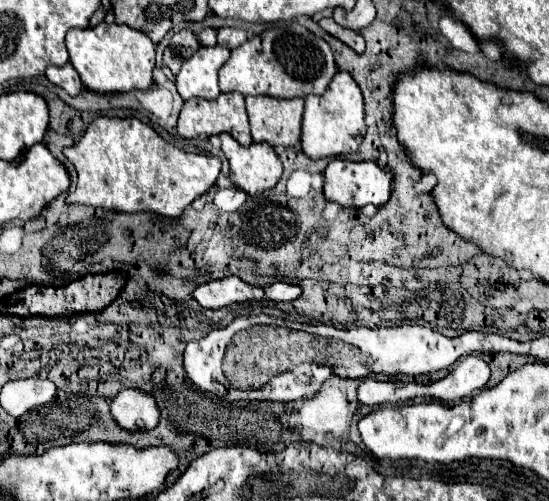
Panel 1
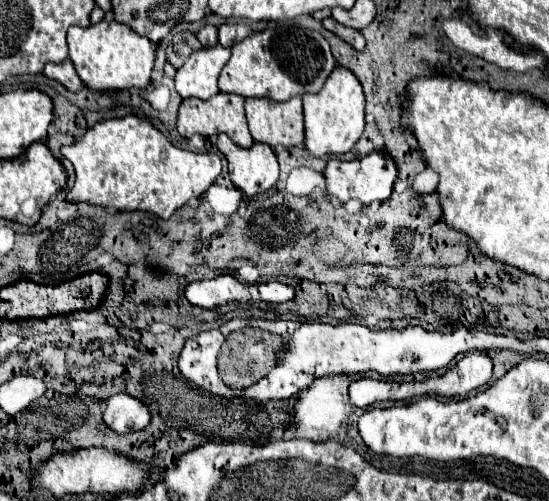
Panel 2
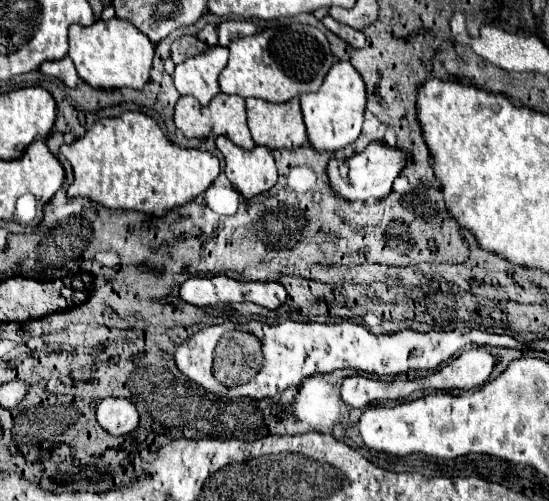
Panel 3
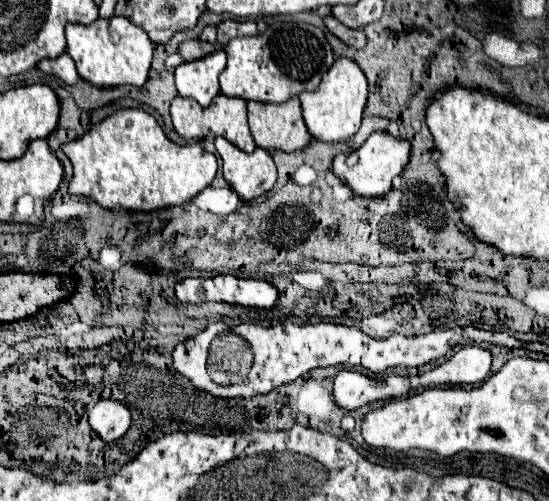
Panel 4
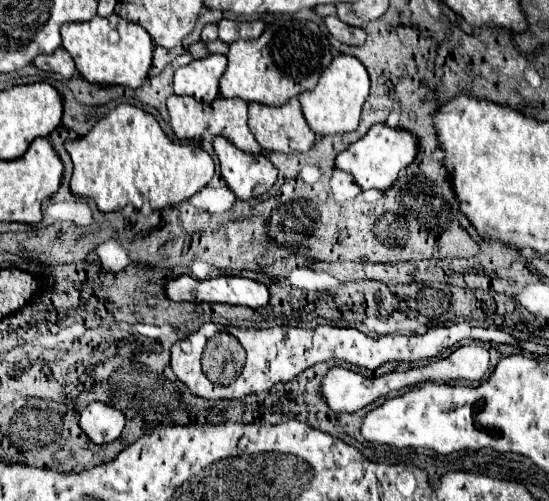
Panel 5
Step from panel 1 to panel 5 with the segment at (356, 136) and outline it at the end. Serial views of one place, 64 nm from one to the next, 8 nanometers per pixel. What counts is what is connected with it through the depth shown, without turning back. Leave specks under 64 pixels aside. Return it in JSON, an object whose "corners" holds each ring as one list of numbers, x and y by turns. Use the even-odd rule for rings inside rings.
{"corners":[[348,54,336,56,332,64,320,74,316,88,306,90,298,96,304,118,312,128,312,132,316,132,318,136,336,136,336,134,354,132,360,122,362,106,368,98,368,88,370,88,370,78,362,62]]}

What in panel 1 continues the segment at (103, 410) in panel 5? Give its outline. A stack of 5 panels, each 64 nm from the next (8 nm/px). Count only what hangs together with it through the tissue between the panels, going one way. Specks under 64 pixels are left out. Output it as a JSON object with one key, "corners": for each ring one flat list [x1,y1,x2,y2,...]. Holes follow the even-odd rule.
{"corners":[[122,390,112,398,112,418,128,430,152,430,160,422,160,408,154,396,142,390]]}

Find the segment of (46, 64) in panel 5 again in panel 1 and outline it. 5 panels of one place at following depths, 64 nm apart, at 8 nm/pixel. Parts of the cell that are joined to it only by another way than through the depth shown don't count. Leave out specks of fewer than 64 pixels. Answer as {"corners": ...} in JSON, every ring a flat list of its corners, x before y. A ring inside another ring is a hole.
{"corners":[[70,62,64,64,64,66,50,66,46,70,46,78,52,84,60,86,62,90,66,90,70,96,78,96,82,92,82,88,84,88,78,72,74,70,74,66]]}

